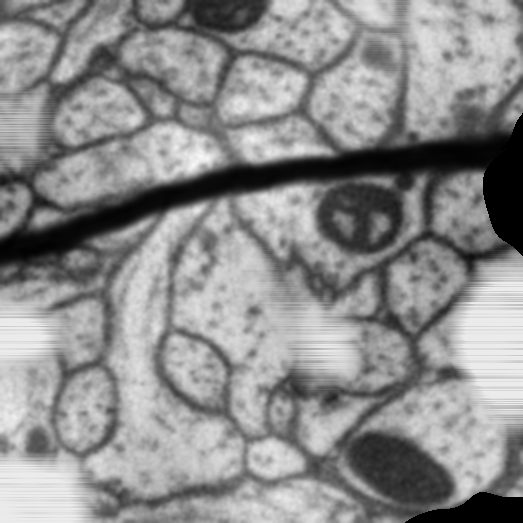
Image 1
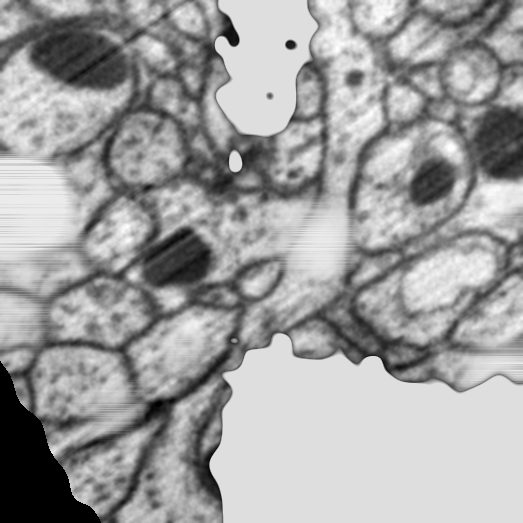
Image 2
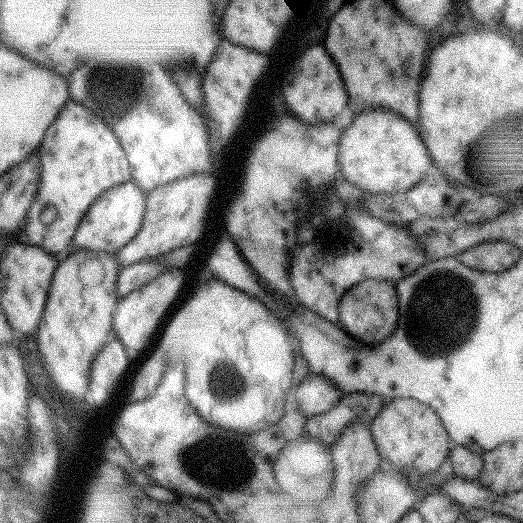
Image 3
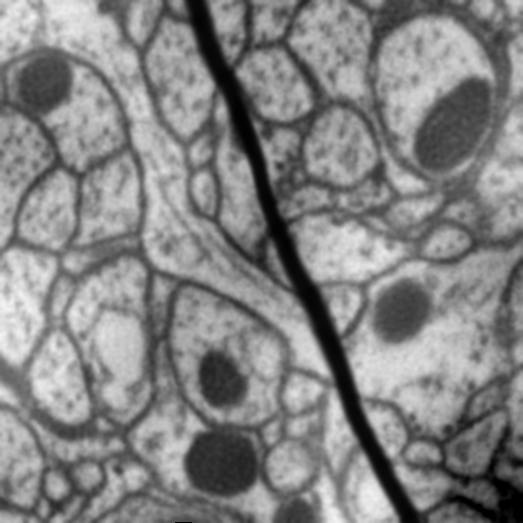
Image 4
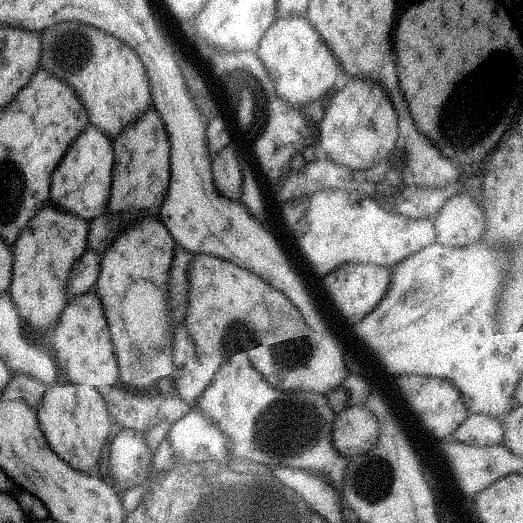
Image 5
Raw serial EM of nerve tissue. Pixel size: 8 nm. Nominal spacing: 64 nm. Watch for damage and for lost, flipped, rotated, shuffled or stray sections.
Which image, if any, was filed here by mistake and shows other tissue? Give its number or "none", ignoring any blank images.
none

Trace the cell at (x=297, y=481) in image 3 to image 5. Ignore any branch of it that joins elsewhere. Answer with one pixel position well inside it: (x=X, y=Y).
(x=355, y=429)

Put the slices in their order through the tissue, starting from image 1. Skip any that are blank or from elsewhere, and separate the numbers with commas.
1, 5, 4, 2, 3

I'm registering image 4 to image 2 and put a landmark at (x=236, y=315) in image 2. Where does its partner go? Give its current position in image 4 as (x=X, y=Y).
(x=186, y=151)

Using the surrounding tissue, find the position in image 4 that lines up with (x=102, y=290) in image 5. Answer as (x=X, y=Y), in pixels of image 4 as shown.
(x=73, y=316)

